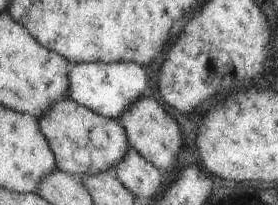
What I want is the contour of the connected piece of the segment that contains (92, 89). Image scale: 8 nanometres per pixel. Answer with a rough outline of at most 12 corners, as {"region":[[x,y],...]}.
{"region":[[136,62],[70,63],[70,97],[122,118],[150,90]]}

